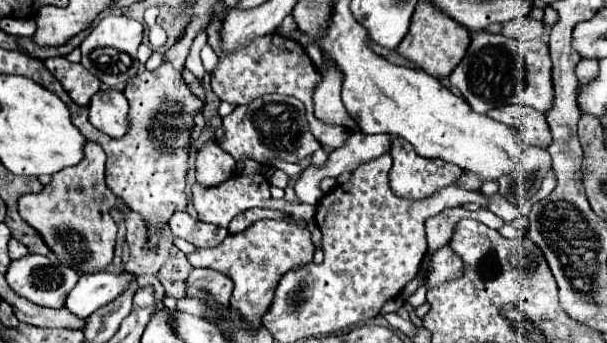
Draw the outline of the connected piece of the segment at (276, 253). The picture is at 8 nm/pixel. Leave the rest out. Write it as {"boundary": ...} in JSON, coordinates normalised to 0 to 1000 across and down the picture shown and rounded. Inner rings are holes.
{"boundary":[[[422,644],[409,668],[389,685],[376,685],[359,720],[326,726],[310,743],[316,778],[346,778],[386,819],[386,848],[379,889],[395,907],[399,930],[409,930],[412,948],[428,953],[428,924],[442,907],[455,825],[481,778],[511,767],[517,749],[517,714],[511,703],[511,673],[468,644]]]}

